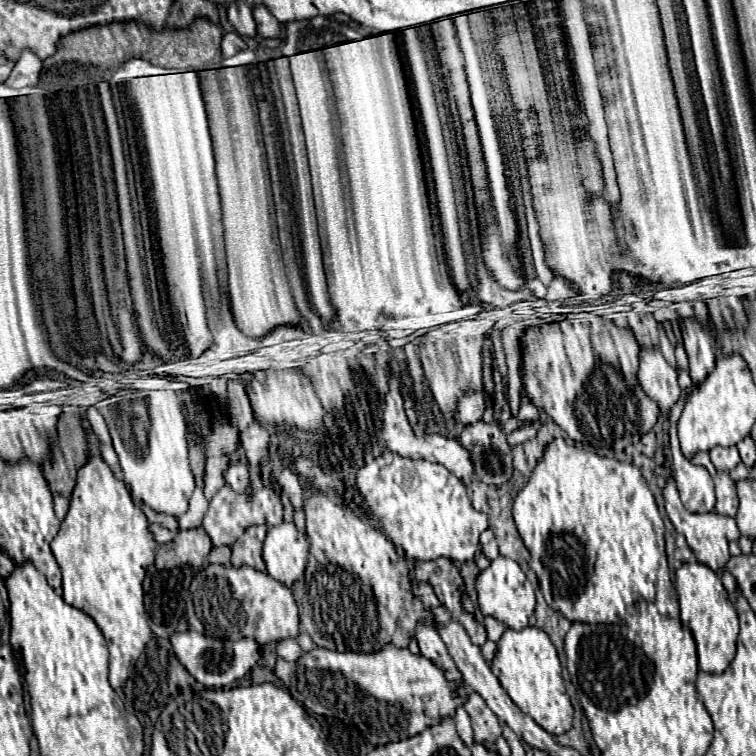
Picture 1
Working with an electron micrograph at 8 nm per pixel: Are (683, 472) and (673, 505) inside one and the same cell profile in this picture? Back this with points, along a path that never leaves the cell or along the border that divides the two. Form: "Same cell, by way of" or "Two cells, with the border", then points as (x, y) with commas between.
Two cells, with the border (669, 460), (684, 508), (688, 512), (698, 514), (715, 511)

